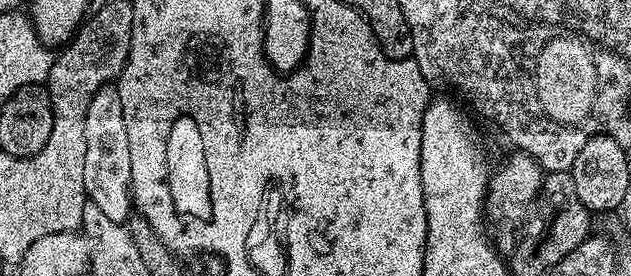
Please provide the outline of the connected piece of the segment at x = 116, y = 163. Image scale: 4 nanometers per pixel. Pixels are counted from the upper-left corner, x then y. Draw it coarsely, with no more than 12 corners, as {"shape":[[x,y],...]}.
{"shape":[[103,85],[85,115],[88,202],[131,210],[131,145],[121,95]]}

